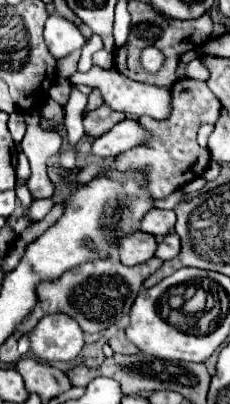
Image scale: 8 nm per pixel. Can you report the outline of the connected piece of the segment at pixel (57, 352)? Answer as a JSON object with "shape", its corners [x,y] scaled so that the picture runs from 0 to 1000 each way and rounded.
{"shape":[[[291,777],[187,782],[135,817],[135,871],[187,896],[317,891],[361,861],[361,817]]]}

